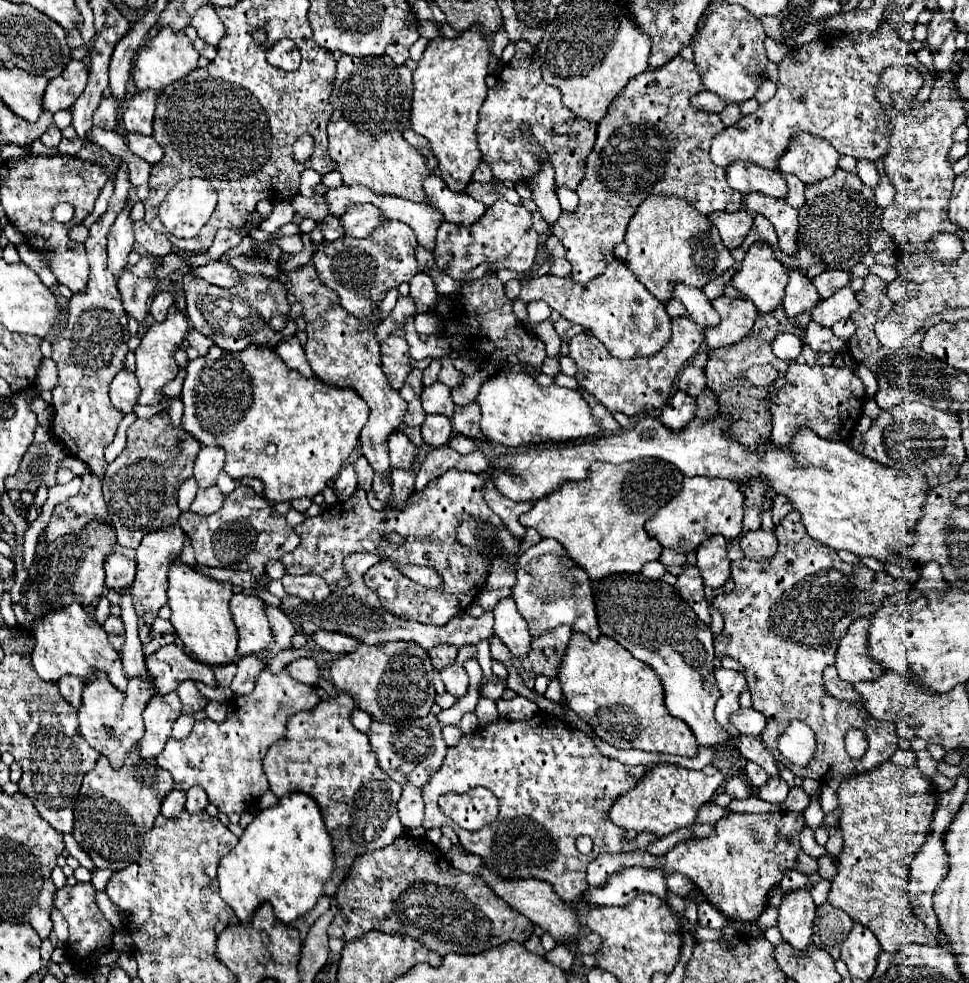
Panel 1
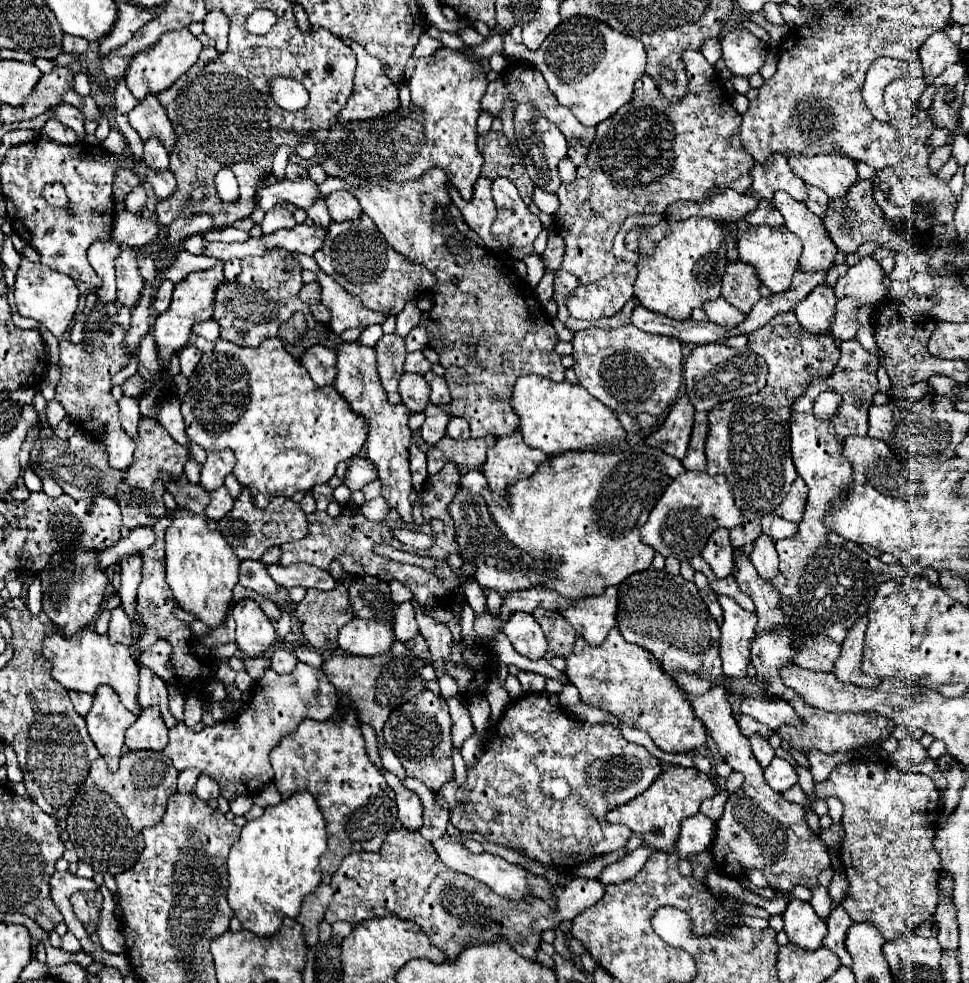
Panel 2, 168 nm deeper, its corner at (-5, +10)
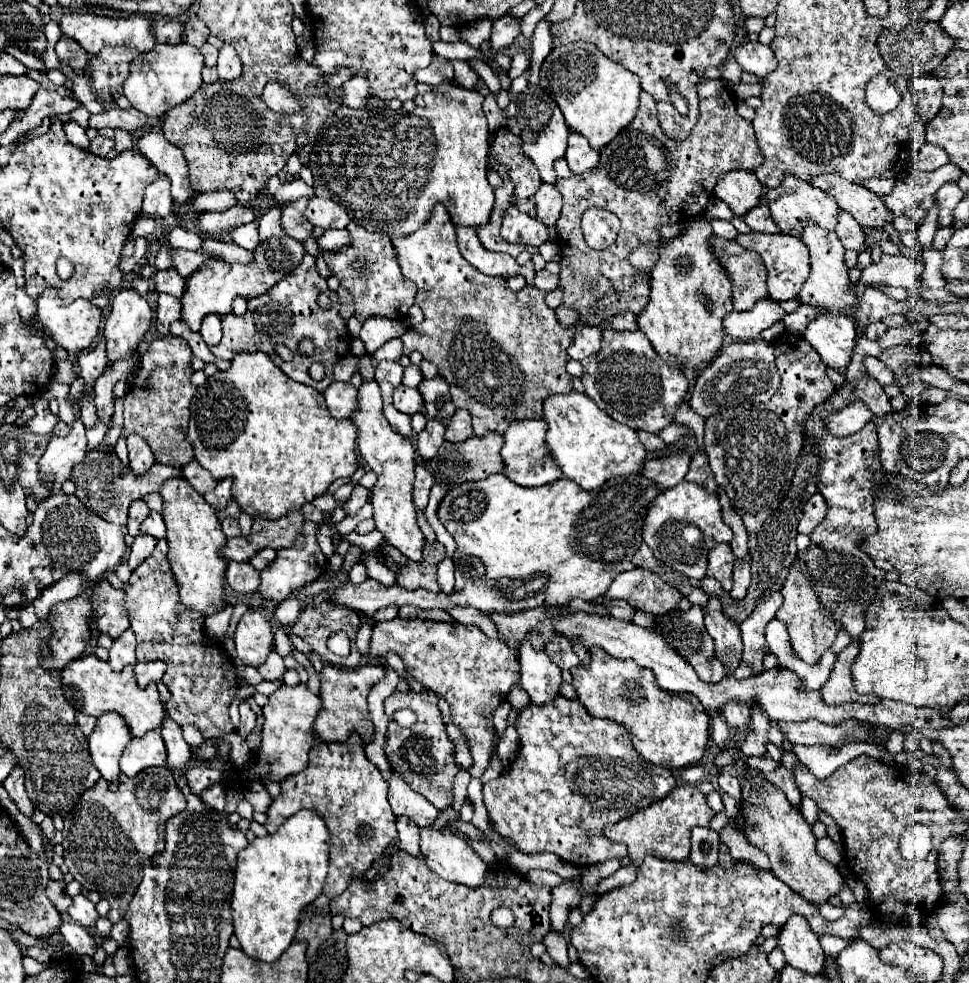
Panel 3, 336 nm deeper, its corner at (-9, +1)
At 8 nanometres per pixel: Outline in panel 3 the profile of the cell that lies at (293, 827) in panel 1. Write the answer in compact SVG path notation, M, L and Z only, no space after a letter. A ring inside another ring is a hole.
M313 809L291 815L275 833L257 837L237 855L231 915L241 949L259 961L275 961L293 943L301 911L321 895L331 835Z

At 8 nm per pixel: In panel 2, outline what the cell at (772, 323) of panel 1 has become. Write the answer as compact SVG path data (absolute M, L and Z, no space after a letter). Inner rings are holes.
M795 312L777 314L769 324L751 332L749 348L761 354L768 365L765 390L747 398L721 402L707 416L707 474L723 474L729 480L737 508L743 514L743 524L731 530L733 546L751 544L761 534L761 518L771 514L787 496L797 478L789 448L791 404L815 376L831 376L839 360L833 336L807 332L795 320Z

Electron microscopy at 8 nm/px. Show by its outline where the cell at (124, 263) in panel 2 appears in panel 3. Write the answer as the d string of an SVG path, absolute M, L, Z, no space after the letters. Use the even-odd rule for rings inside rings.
M133 287L119 289L111 303L111 315L105 321L107 359L117 361L137 349L151 325L151 307Z

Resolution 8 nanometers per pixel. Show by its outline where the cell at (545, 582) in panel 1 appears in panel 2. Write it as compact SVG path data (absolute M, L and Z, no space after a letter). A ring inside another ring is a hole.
M607 588L601 596L575 600L561 616L575 628L579 636L591 646L599 646L609 630L615 626L617 616L617 588Z

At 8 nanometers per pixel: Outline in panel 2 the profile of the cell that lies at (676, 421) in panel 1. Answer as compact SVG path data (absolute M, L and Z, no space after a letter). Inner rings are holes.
M679 398L671 408L669 416L665 418L661 430L655 430L651 436L645 438L645 444L653 448L661 448L669 456L677 456L677 460L685 458L691 428L693 428L693 404L689 398Z

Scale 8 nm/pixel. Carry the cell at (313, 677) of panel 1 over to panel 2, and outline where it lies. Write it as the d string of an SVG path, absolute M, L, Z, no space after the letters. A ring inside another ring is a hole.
M273 650L271 652L271 668L277 672L277 674L289 674L297 664L297 658L291 650Z

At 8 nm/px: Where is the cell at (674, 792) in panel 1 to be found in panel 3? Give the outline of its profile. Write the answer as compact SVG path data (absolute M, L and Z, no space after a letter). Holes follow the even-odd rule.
M685 783L675 787L667 797L655 801L647 809L641 809L635 815L625 817L615 825L607 825L603 829L603 835L609 837L611 841L625 843L629 849L631 863L635 867L641 865L645 855L653 855L653 857L669 859L669 861L685 861L689 859L689 849L691 849L689 839L691 839L693 827L697 825L709 827L711 817L713 817L713 811L707 805L705 795L695 785Z

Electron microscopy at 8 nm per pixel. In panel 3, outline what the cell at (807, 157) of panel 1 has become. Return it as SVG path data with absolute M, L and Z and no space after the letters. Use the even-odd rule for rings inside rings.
M823 173L811 179L813 187L823 189L829 193L837 205L845 211L849 211L857 223L865 227L883 227L885 221L891 221L891 211L881 203L881 199L871 193L863 185L855 185L839 177L837 173Z

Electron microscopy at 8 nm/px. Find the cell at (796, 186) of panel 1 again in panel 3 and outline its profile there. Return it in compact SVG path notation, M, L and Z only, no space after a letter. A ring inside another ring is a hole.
M839 209L839 213L837 213L835 233L841 239L845 249L863 249L865 247L865 237L861 233L861 225L843 209Z

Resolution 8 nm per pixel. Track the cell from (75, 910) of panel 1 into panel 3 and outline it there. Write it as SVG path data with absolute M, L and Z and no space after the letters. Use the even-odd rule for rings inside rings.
M77 895L73 897L73 905L67 911L71 915L73 921L77 921L83 927L93 927L95 921L99 919L99 913L95 909L95 903L89 901L85 895Z

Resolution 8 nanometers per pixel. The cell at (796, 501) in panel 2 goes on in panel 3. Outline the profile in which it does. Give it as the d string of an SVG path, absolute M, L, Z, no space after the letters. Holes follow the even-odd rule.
M815 493L803 507L803 517L801 517L799 527L797 527L799 533L809 535L821 523L821 519L825 517L825 509L827 509L825 499L821 497L821 493Z

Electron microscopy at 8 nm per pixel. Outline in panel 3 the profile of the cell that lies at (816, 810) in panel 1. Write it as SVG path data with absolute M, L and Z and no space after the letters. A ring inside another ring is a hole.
M847 743L841 749L831 749L825 745L793 745L793 753L817 779L827 779L835 769L859 755L867 755L888 765L905 765L908 758L905 752L891 754L883 746L873 743Z

